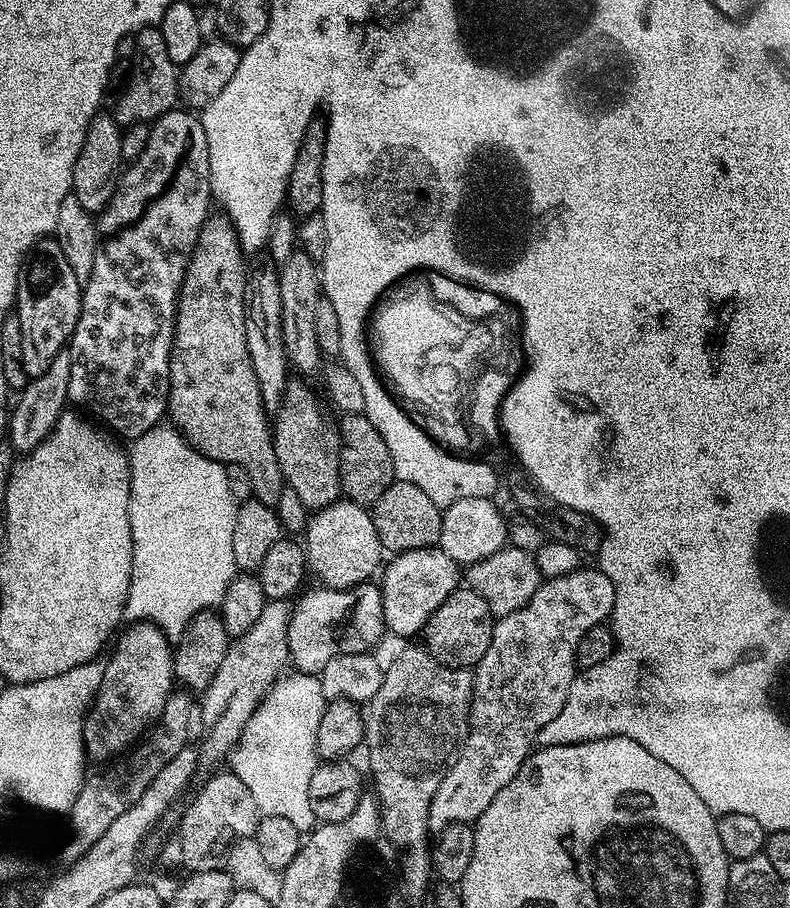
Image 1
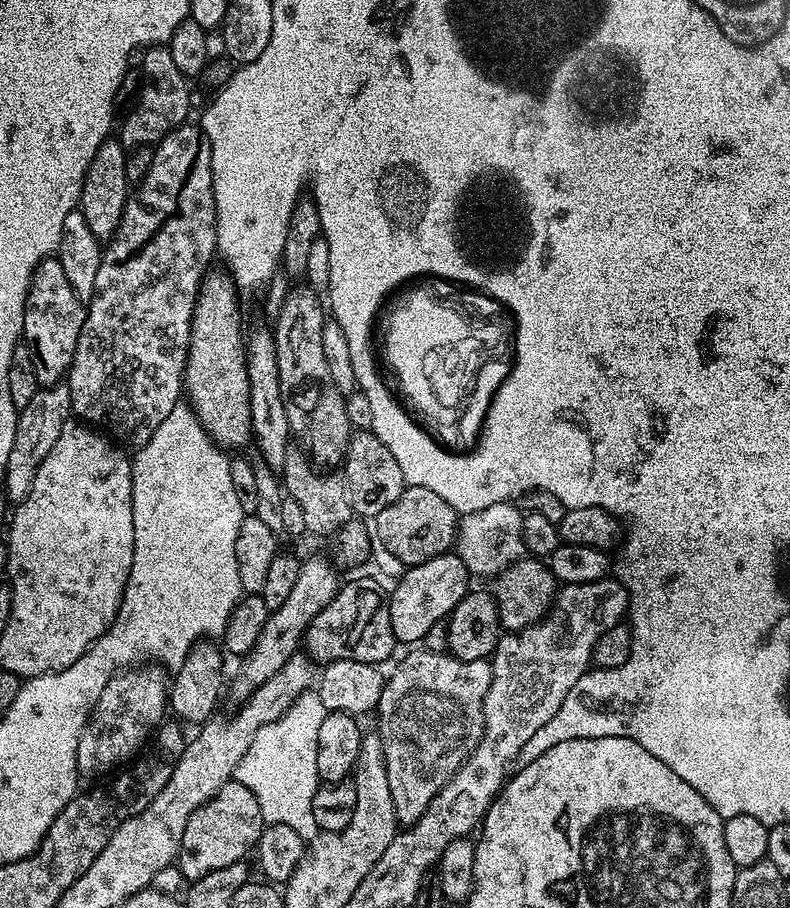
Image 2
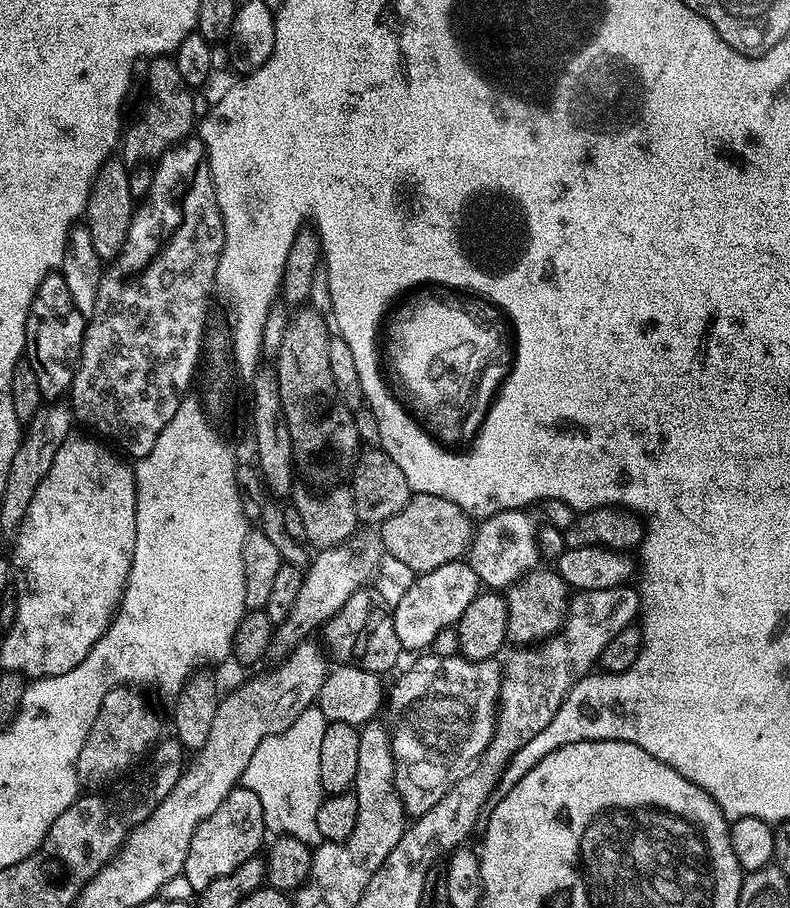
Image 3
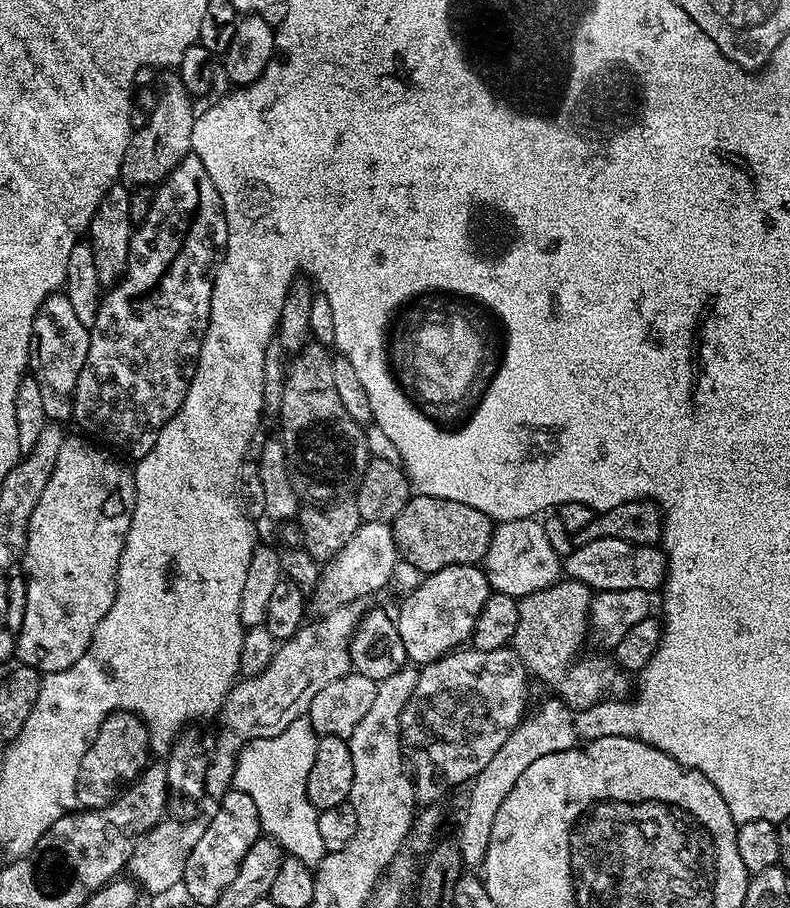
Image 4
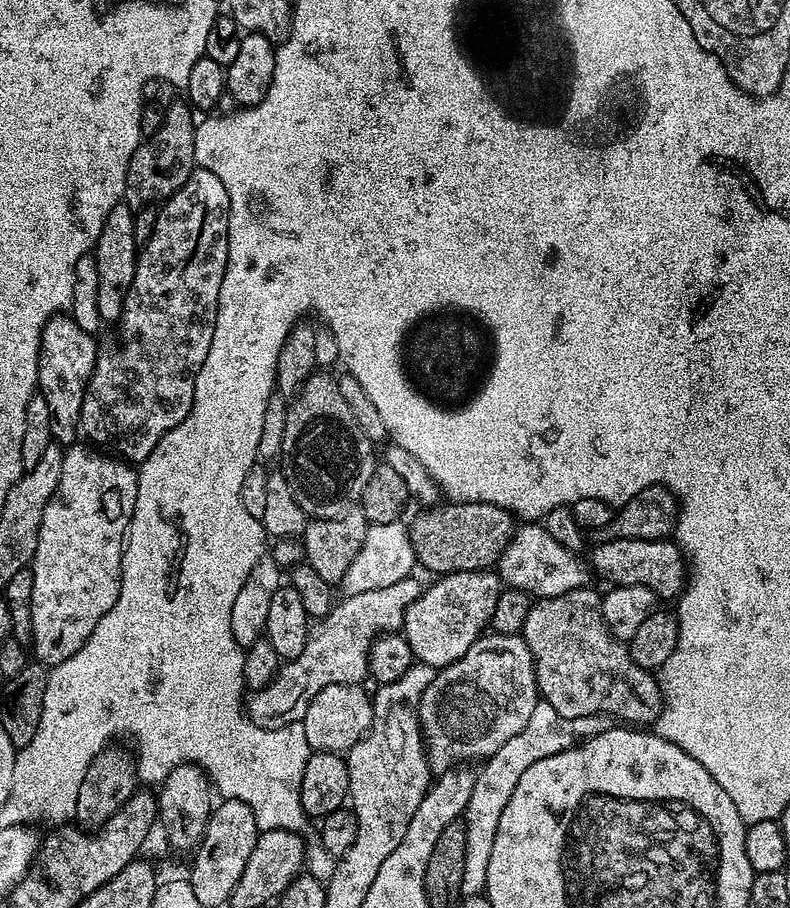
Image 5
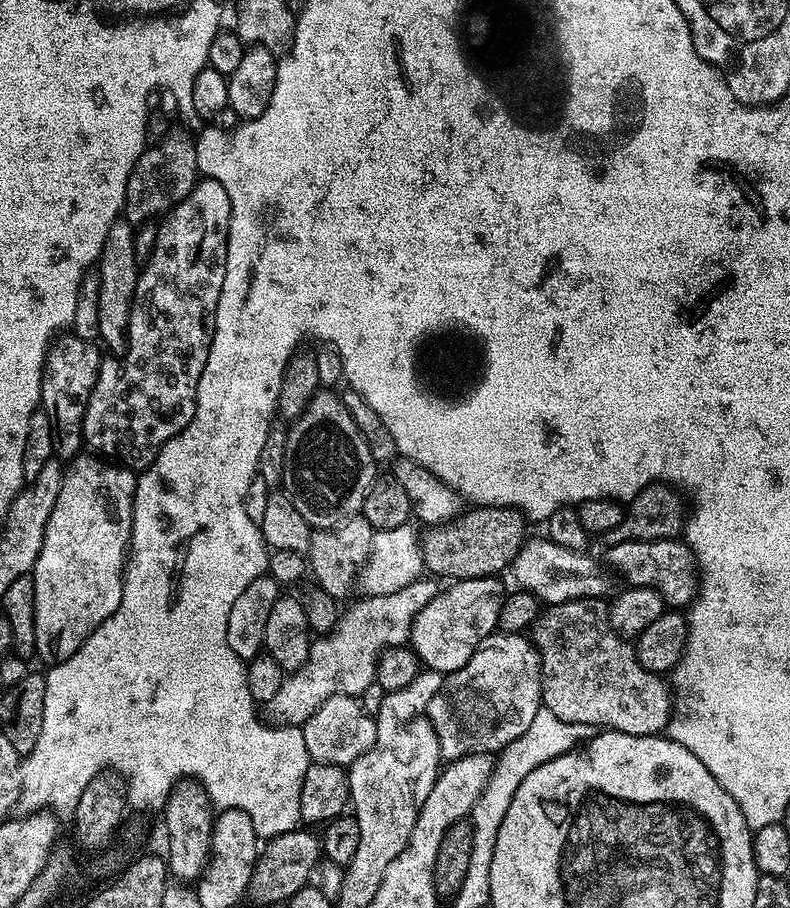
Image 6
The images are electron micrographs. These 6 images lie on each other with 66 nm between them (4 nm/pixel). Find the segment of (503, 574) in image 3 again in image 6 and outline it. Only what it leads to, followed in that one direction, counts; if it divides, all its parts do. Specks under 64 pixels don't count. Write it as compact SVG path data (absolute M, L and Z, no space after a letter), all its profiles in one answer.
M547 538L529 539L512 559L510 573L517 580L519 587L526 592L533 592L545 605L565 604L571 600L594 600L607 597L612 580L608 577L609 569L592 557L588 552L566 550Z

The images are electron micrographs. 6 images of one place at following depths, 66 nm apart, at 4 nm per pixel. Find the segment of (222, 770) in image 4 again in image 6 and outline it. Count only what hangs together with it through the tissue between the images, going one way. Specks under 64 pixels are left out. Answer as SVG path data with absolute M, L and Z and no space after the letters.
M421 578L410 582L410 586L402 586L402 590L394 590L394 594L382 594L381 596L365 595L352 609L341 615L340 623L333 632L328 633L312 641L312 649L308 655L308 661L297 672L285 675L282 682L282 690L274 694L270 705L271 719L284 726L300 726L309 720L332 696L363 697L363 692L368 687L376 684L376 668L380 662L380 656L390 648L403 648L411 641L412 624L416 621L416 615L433 600L438 593L437 581L432 578Z

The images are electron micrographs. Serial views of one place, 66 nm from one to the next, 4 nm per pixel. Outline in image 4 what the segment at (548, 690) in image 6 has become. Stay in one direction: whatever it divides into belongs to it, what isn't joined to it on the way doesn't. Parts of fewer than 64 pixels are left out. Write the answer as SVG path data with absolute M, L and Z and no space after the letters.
M564 578L518 600L520 621L512 635L511 647L524 659L529 673L549 684L560 695L559 703L569 704L572 710L587 710L605 698L629 695L629 673L615 659L592 656L585 664L572 664L584 648L584 639L590 636L588 611L593 595L592 589L582 582Z

